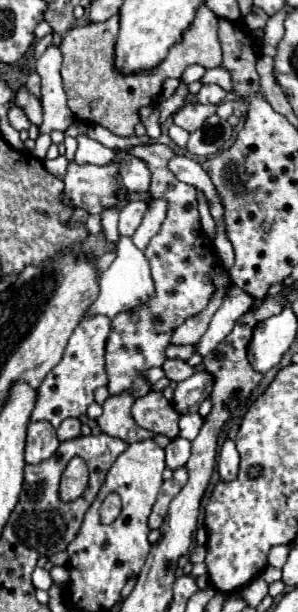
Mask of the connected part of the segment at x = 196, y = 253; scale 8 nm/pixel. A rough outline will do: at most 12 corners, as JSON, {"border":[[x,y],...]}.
{"border":[[166,144],[128,146],[168,200],[144,248],[156,296],[112,318],[110,394],[150,392],[172,332],[204,310],[220,266],[196,188]]}

